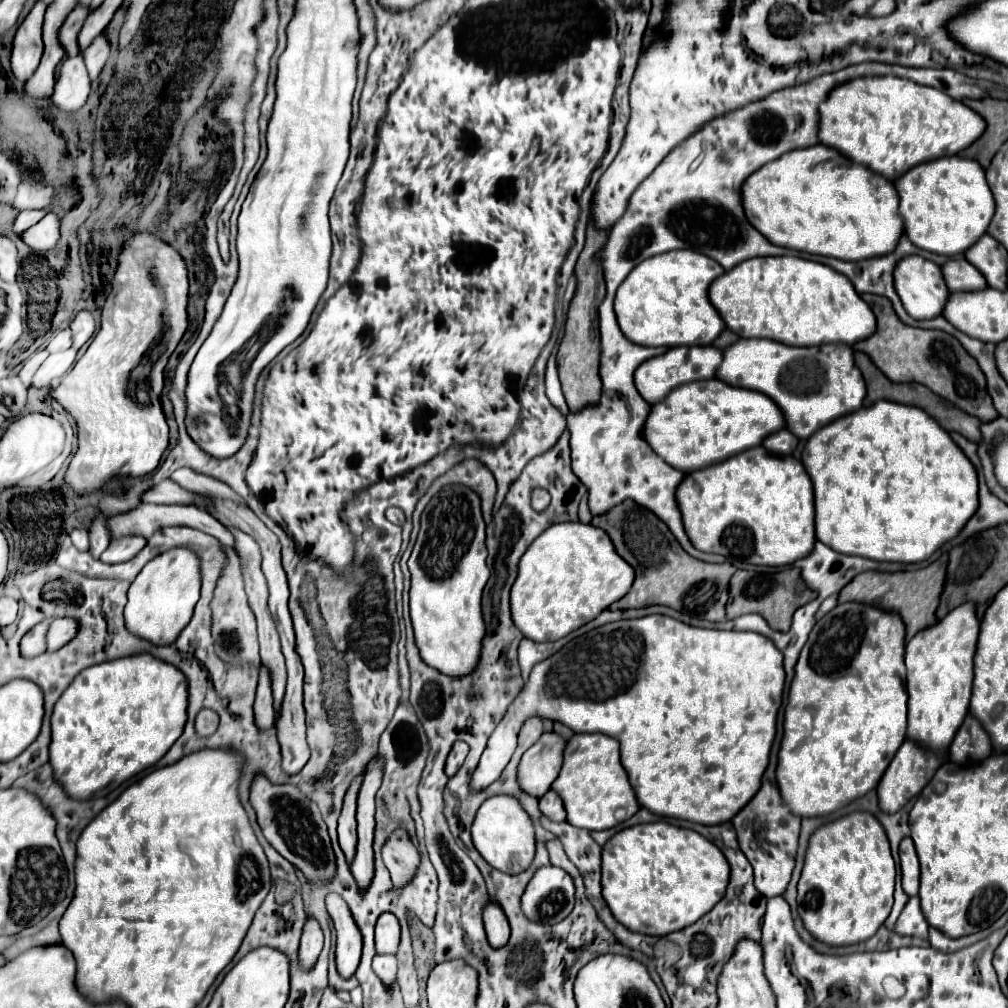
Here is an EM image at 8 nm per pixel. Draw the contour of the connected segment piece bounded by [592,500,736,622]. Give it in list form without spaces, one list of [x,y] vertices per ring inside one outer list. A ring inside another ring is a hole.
[[[624,500],[608,512],[594,516],[592,524],[606,530],[618,556],[624,558],[636,572],[636,580],[630,592],[618,602],[614,602],[610,610],[664,604],[710,622],[722,622],[726,618],[724,606],[728,596],[728,580],[736,572],[730,562],[710,564],[692,558],[672,536],[668,526],[654,512],[642,508],[634,500]]]

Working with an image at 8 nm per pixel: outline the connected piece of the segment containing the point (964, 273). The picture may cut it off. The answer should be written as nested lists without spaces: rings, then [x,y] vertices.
[[[956,258],[956,260],[946,262],[942,266],[942,272],[944,272],[946,284],[950,284],[952,292],[974,292],[974,290],[988,288],[986,278],[966,258]]]

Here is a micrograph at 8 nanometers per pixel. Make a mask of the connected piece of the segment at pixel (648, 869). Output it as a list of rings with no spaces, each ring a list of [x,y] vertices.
[[[666,822],[624,828],[614,834],[602,848],[602,896],[618,922],[640,934],[664,936],[694,924],[724,896],[728,876],[730,866],[724,854],[710,840],[694,830],[678,828]]]

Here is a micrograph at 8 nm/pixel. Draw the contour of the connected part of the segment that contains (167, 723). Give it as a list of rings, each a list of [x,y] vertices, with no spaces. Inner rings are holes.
[[[128,656],[90,666],[74,678],[74,684],[54,704],[50,764],[54,778],[72,800],[92,800],[104,788],[118,788],[128,778],[154,766],[180,738],[186,724],[186,678],[178,668],[154,660],[154,656]]]

